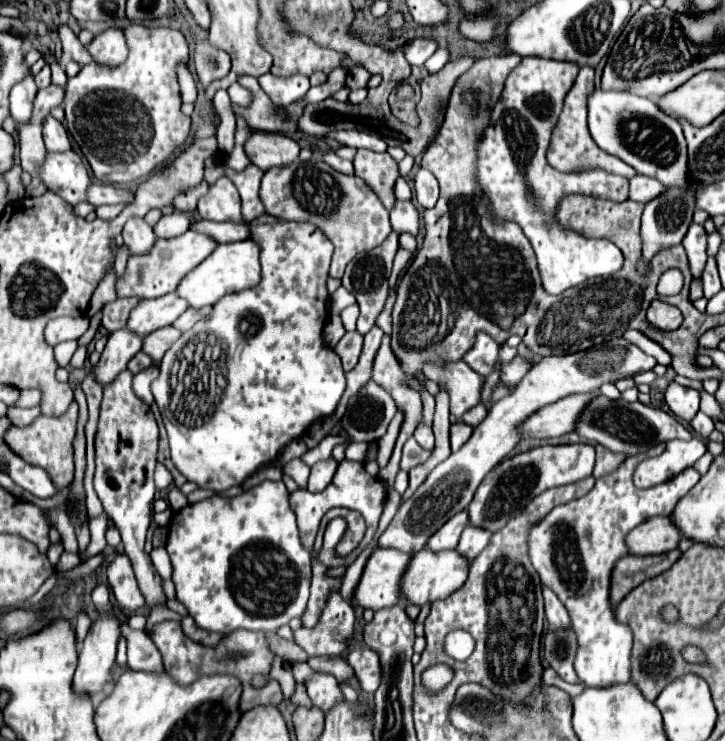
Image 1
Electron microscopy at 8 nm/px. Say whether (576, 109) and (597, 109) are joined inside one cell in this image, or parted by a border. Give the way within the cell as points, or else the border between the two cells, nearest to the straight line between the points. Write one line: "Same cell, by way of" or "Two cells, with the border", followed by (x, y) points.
Two cells, with the border (595, 89), (593, 89), (592, 93), (589, 93), (587, 99), (587, 123), (590, 134), (597, 147), (601, 148), (601, 151), (620, 159)

